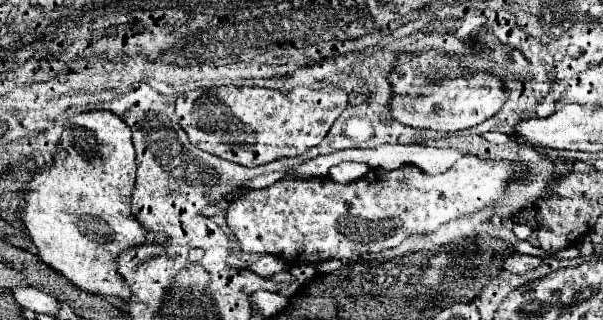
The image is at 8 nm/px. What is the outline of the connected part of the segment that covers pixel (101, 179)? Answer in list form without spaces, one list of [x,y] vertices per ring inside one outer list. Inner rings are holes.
[[[86,111],[66,119],[56,159],[48,167],[38,167],[22,201],[22,229],[28,229],[32,237],[32,253],[38,255],[40,261],[56,267],[56,271],[62,275],[72,273],[68,279],[84,291],[112,295],[124,301],[130,297],[130,291],[126,289],[122,277],[116,273],[118,253],[142,243],[166,241],[164,235],[146,231],[130,213],[130,195],[136,179],[136,153],[130,135],[130,127],[110,111]]]

